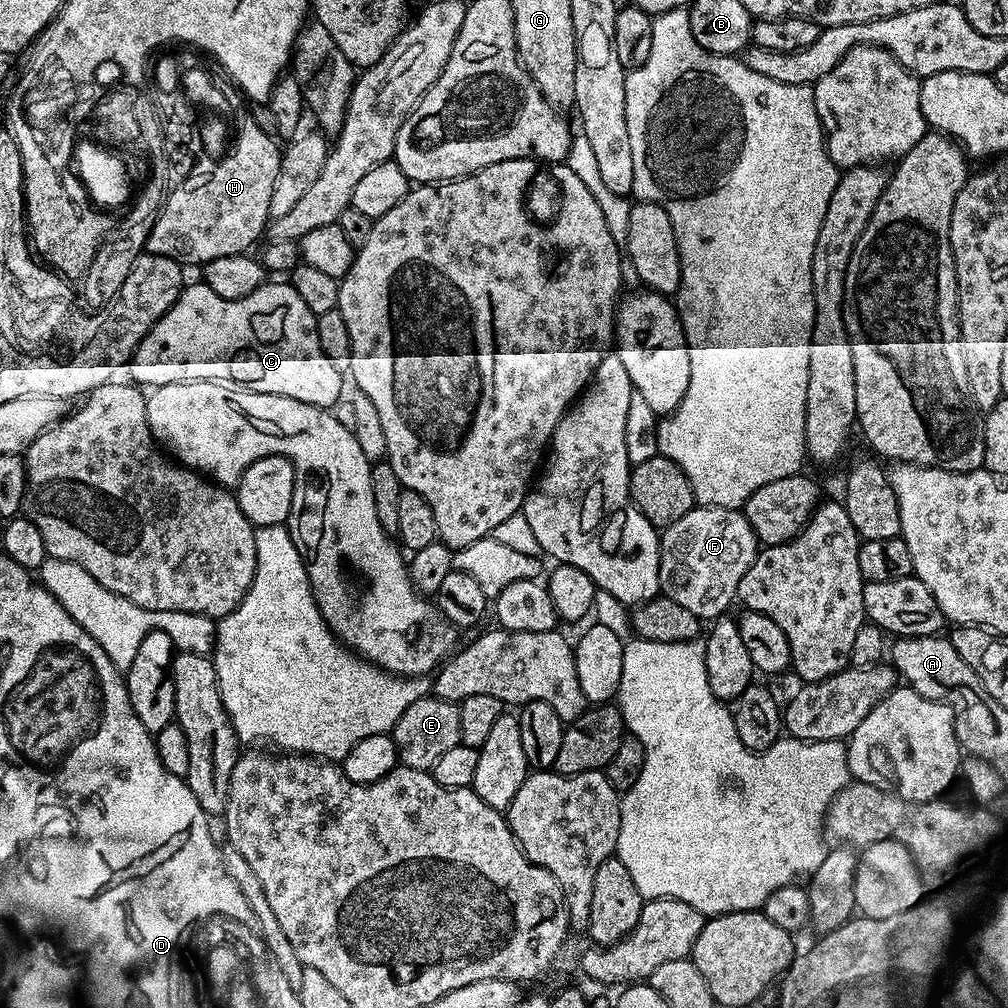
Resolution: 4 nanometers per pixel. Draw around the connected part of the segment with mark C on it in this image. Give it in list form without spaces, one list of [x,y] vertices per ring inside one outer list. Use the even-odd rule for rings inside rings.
[[[203,282],[196,284],[189,283],[184,291],[180,293],[176,300],[176,305],[170,310],[166,310],[166,314],[162,314],[162,318],[158,318],[158,322],[146,334],[146,338],[136,347],[136,352],[132,355],[132,359],[126,365],[126,372],[129,372],[131,379],[137,385],[145,386],[155,390],[166,386],[167,384],[177,384],[178,382],[194,382],[195,380],[218,380],[233,386],[239,386],[241,389],[250,392],[261,392],[262,394],[278,394],[279,396],[289,396],[298,402],[306,402],[313,404],[319,408],[331,409],[333,405],[341,399],[340,391],[344,388],[344,380],[342,370],[334,362],[330,362],[330,358],[326,358],[326,354],[322,354],[322,346],[318,342],[318,334],[316,333],[316,315],[310,310],[310,306],[306,306],[306,302],[302,302],[302,298],[298,298],[298,290],[292,288],[291,283],[272,284],[265,282],[258,290],[254,290],[254,294],[246,294],[246,298],[238,298],[237,300],[227,300],[226,298],[218,298],[218,294],[214,294],[214,290],[210,290],[210,286],[206,286]]]

